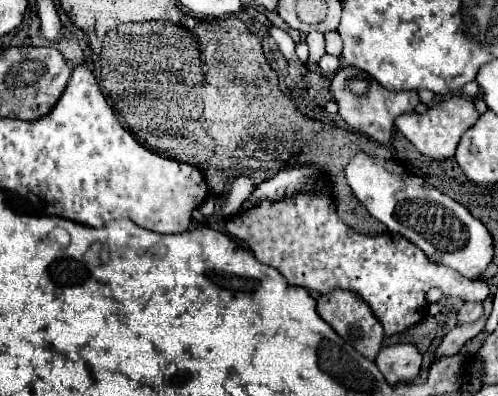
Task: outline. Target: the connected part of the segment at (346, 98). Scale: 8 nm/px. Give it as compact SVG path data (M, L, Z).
M342 65L336 71L336 75L330 83L330 93L334 95L334 99L340 107L340 117L350 127L362 131L364 135L368 135L370 139L374 139L378 143L390 141L392 129L394 129L394 117L398 117L400 113L412 113L414 107L420 103L420 97L416 91L392 93L392 91L384 89L378 81L368 77L368 73L356 69L356 67L348 67L348 65Z

